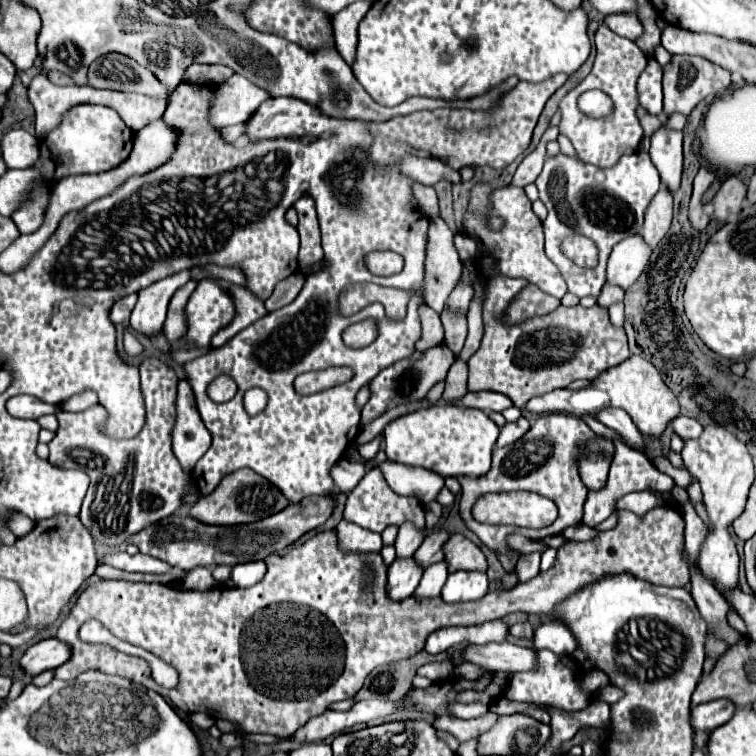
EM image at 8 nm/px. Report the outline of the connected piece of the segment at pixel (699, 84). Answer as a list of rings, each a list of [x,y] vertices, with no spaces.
[[[673,56],[673,60],[663,68],[663,96],[665,96],[665,116],[679,112],[685,118],[691,116],[693,108],[709,94],[721,96],[731,86],[729,72],[699,56]]]

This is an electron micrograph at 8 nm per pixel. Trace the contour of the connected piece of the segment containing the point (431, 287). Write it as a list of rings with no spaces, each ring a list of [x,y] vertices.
[[[441,217],[431,218],[428,230],[429,248],[425,259],[425,282],[427,282],[427,305],[441,310],[451,294],[459,274],[461,258],[453,246],[453,232]]]

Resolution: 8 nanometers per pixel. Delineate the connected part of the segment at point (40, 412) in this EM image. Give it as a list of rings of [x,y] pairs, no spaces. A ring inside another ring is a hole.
[[[15,396],[7,402],[7,412],[15,418],[37,420],[39,416],[45,416],[45,414],[57,414],[57,410],[59,410],[57,406],[41,402],[35,396]]]

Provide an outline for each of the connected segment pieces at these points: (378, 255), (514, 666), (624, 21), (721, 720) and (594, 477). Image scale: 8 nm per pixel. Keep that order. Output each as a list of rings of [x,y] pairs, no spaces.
[[[371,252],[365,256],[365,264],[373,274],[397,274],[403,268],[403,258],[393,252]]]
[[[491,642],[485,646],[469,646],[463,654],[465,660],[475,662],[489,672],[531,672],[537,670],[537,652],[507,642]]]
[[[613,14],[605,18],[605,24],[619,36],[629,38],[629,40],[637,40],[643,34],[643,24],[639,20],[635,20],[635,16],[627,16],[627,14]]]
[[[715,700],[707,704],[699,704],[691,710],[691,726],[693,730],[715,730],[731,720],[731,714],[735,714],[735,704],[731,700]]]
[[[593,440],[587,442],[587,450],[589,454],[579,464],[581,480],[589,490],[601,490],[607,482],[607,468],[611,464],[613,444],[611,440]]]

